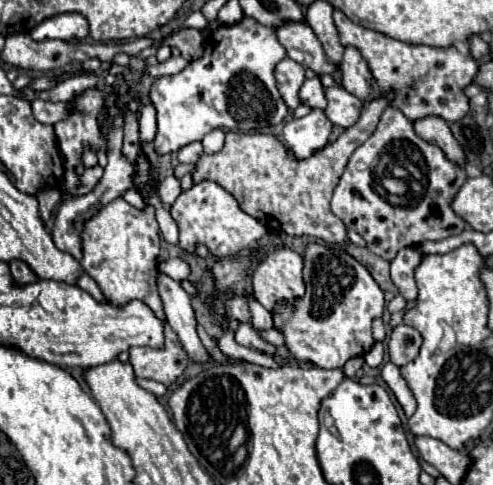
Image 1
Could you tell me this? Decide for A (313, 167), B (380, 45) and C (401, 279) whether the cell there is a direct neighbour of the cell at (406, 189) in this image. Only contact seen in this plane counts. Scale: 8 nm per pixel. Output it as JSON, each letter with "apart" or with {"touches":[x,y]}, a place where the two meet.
{"A":{"touches":[345,167]},"B":{"touches":[401,112]},"C":{"touches":[400,250]}}

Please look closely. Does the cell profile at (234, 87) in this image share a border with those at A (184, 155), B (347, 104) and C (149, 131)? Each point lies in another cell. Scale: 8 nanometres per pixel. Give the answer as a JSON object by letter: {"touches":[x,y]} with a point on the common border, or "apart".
{"A":{"touches":[188,144]},"B":"apart","C":{"touches":[156,120]}}

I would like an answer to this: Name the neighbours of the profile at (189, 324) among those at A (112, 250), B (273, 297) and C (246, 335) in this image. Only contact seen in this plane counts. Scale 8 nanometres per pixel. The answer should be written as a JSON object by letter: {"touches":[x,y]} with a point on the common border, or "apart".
{"A":{"touches":[160,296]},"B":"apart","C":"apart"}

